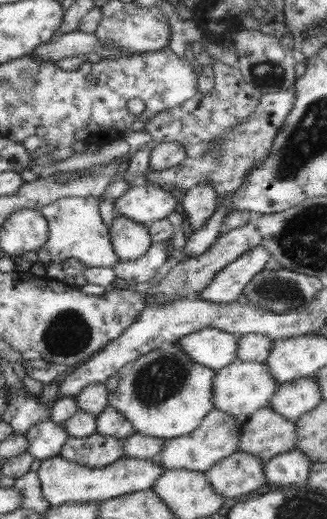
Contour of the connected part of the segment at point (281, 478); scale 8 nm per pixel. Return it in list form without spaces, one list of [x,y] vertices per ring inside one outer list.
[[[290,449],[278,454],[264,464],[267,484],[305,485],[311,464],[309,457],[299,449]]]

